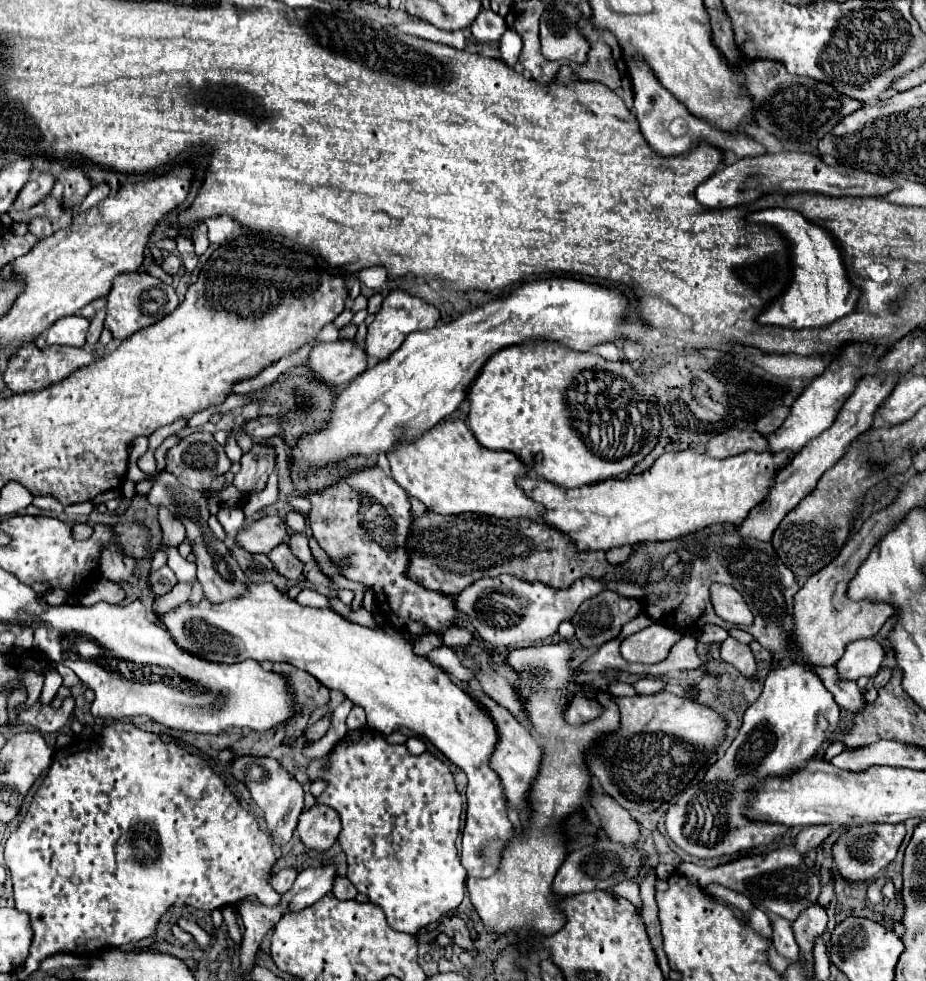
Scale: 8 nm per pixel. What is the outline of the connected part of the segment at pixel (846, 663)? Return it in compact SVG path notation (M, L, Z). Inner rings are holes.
M860 639L846 645L844 655L836 663L840 679L856 681L860 677L874 677L880 671L884 649L874 639Z

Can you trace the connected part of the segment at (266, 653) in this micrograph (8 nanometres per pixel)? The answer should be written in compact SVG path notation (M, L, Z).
M248 583L250 591L242 599L226 601L220 605L210 603L206 598L200 602L187 601L162 617L162 623L172 633L174 641L208 661L216 663L240 663L246 659L254 661L286 661L294 667L308 671L328 689L342 691L354 705L360 705L366 711L368 727L382 733L384 737L392 731L406 727L420 737L426 737L444 757L448 757L456 767L468 775L468 811L466 827L462 833L462 865L470 877L492 877L502 861L502 853L510 843L514 829L510 827L506 811L506 795L498 773L490 767L490 755L498 743L498 729L490 719L490 713L460 685L456 685L450 675L432 665L426 657L414 655L412 641L404 639L400 633L386 633L382 629L368 629L356 623L346 621L330 607L316 609L304 607L294 599L280 593L272 583Z

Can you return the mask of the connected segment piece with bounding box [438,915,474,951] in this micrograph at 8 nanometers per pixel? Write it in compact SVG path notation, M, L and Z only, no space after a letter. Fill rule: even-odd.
M456 915L446 917L446 919L440 923L438 931L440 931L440 933L446 933L448 937L452 937L452 939L456 941L456 945L460 945L464 951L474 949L474 941L470 939L468 927L466 927L466 923L464 923L460 917L456 917Z

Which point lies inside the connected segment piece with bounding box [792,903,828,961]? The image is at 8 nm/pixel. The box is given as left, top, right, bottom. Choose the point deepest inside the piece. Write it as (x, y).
(812, 921)

